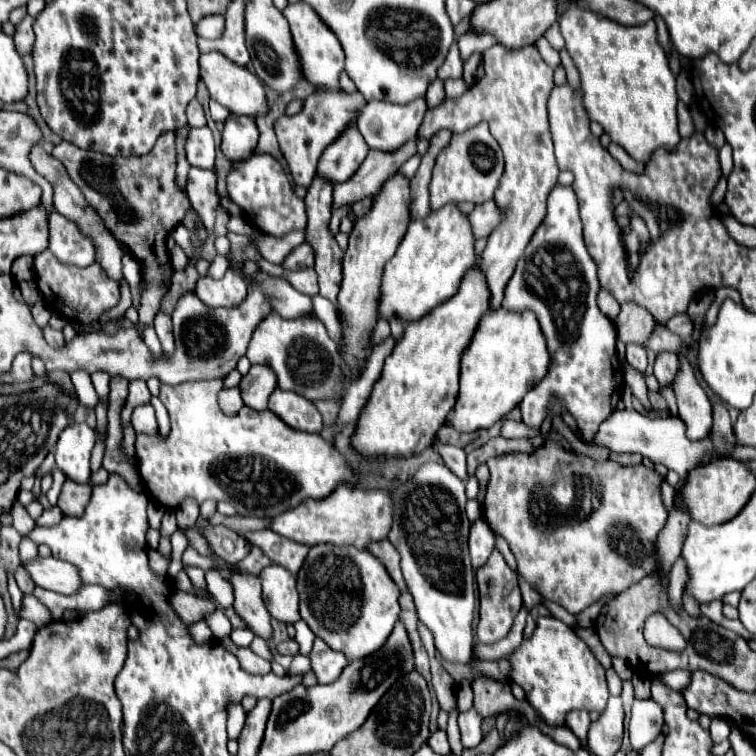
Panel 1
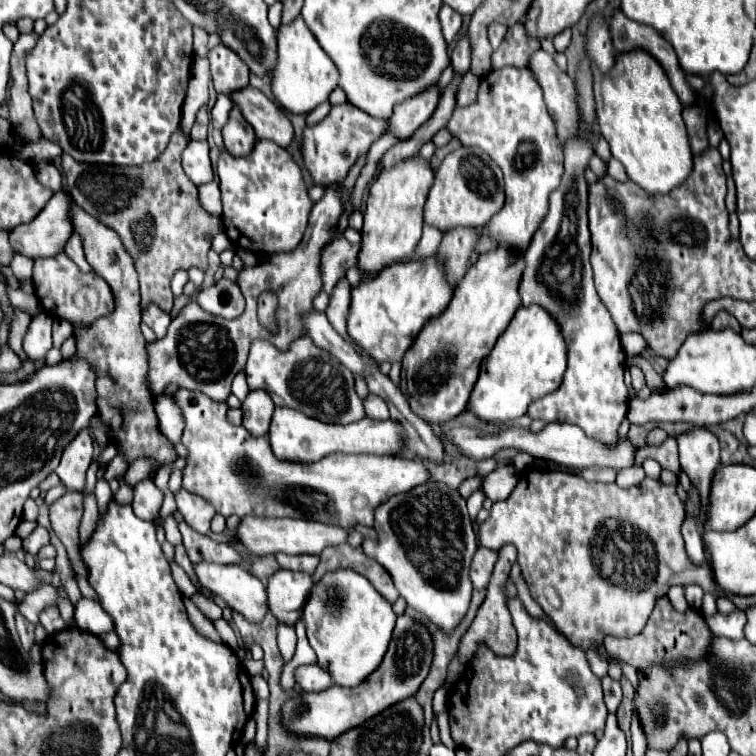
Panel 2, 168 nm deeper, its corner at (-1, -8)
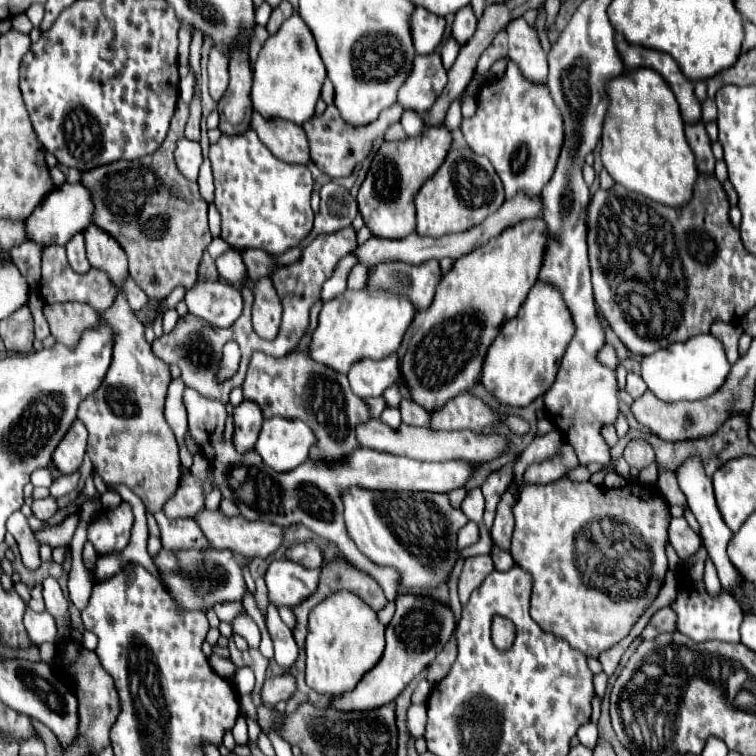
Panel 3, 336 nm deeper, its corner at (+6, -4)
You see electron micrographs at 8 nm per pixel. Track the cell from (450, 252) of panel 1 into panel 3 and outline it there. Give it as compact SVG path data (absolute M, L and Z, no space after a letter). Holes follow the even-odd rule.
M345 290L337 298L325 302L319 312L319 326L309 346L313 360L325 362L333 370L347 374L349 366L359 358L387 358L399 350L415 312L417 308L409 296L393 290Z

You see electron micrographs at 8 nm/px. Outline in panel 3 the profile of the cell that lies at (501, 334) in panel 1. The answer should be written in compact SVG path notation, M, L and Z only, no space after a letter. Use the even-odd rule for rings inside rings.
M537 282L529 290L519 316L515 316L511 324L513 326L509 328L509 334L499 334L489 346L479 382L501 404L527 406L553 386L559 362L573 338L573 320L565 310L565 302L559 290L555 286Z

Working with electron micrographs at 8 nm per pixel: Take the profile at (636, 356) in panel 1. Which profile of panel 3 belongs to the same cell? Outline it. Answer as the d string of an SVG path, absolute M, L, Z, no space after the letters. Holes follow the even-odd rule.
M629 372L629 374L627 374L627 386L625 386L625 390L627 390L633 398L639 398L639 396L647 390L647 384L645 384L645 380L641 378L641 374Z

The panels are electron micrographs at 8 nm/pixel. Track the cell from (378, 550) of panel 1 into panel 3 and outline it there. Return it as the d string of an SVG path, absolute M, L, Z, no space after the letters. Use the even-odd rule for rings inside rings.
M343 558L329 560L321 566L317 590L305 602L301 602L299 606L293 608L293 612L297 616L297 628L295 628L293 636L295 636L295 642L299 648L303 648L303 642L305 642L305 622L307 622L311 608L317 606L317 602L325 600L325 596L329 596L329 592L341 590L341 588L357 592L377 612L387 604L383 588L377 584L375 578L371 578L367 572L355 568L353 564L345 562Z

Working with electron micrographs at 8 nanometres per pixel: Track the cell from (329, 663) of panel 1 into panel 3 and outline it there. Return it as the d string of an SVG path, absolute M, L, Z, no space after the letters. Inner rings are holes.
M283 672L277 676L271 676L263 684L263 702L265 704L277 704L279 700L289 700L297 688L297 680L291 672Z

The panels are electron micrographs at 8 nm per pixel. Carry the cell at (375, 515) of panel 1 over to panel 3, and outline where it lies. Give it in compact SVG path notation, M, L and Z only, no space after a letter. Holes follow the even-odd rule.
M203 510L201 514L197 514L197 522L203 530L203 534L207 536L207 540L211 542L213 548L217 550L231 550L239 556L245 556L245 558L253 558L253 556L259 556L259 558L267 558L269 554L273 554L285 534L283 534L283 528L277 526L277 524L271 524L271 522L261 522L261 520L247 520L243 516L233 516L233 518L227 518L225 514L221 514L219 510L215 512L209 512L209 510Z

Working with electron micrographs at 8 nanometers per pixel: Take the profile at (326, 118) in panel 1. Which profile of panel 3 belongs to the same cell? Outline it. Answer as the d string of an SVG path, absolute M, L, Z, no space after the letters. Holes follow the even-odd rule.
M335 104L327 106L327 110L325 110L319 118L313 116L313 118L309 118L309 120L301 126L301 128L305 130L305 134L307 134L307 140L309 140L311 162L313 162L323 174L327 174L327 176L331 176L331 178L349 176L349 174L353 172L353 168L359 166L359 164L369 156L369 152L371 152L371 148L373 148L373 142L375 142L377 138L381 138L391 124L399 122L401 114L403 114L401 106L395 104L395 106L391 106L389 110L383 110L381 116L379 116L375 122L371 122L371 124L367 124L367 126L351 126L351 124L347 124L347 122L341 118L341 114L337 112L337 106L335 106Z

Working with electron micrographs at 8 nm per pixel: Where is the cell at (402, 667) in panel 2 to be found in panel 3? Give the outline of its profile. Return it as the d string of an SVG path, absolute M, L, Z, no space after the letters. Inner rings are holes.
M411 594L397 596L395 602L397 602L397 610L385 630L387 646L381 660L361 678L355 690L329 700L329 706L333 710L339 710L339 712L373 710L393 702L409 686L409 682L415 676L419 676L429 666L429 662L435 660L435 656L449 642L451 632L455 630L455 618L447 606L435 602L433 598L421 598Z

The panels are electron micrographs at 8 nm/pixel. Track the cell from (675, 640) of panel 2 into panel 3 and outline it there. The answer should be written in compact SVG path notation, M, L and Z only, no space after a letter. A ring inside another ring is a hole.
M659 608L641 632L641 640L653 640L659 634L677 630L677 614L671 608Z

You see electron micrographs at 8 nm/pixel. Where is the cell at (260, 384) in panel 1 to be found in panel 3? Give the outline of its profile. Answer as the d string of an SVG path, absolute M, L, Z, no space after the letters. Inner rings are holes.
M243 400L233 410L233 420L235 420L233 442L235 442L237 450L241 450L241 452L251 450L257 442L257 436L261 432L261 424L263 424L261 408L253 400Z

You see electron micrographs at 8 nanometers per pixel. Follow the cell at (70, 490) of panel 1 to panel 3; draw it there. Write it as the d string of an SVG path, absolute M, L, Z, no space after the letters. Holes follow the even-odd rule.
M47 496L47 498L43 498L43 500L35 500L33 502L33 514L37 516L37 518L41 518L41 520L49 520L49 518L53 518L55 514L57 514L57 500L53 498L53 496Z

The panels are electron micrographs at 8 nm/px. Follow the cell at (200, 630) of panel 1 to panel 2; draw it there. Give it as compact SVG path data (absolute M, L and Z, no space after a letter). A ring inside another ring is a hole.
M182 594L182 602L184 602L184 606L186 606L186 610L188 610L188 616L190 616L190 620L194 622L194 626L196 626L204 636L208 634L210 640L214 640L216 643L222 643L221 637L218 636L218 632L216 632L216 628L214 628L214 624L196 608L196 604L194 604L188 596L184 596L184 594Z

